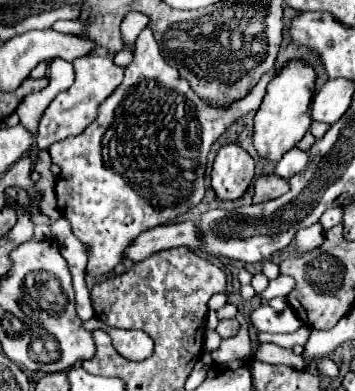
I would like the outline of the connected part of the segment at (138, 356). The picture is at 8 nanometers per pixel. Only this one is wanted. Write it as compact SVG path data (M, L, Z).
M91 318L87 322L83 322L85 330L95 330L101 328L111 336L113 348L125 356L128 360L139 362L145 360L147 356L151 356L153 350L153 340L143 332L143 330L119 330L119 328L111 328L107 324L103 324L99 318Z

